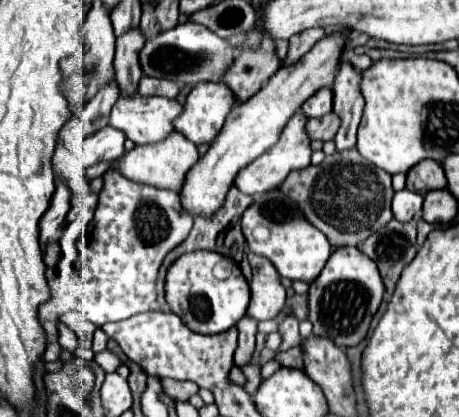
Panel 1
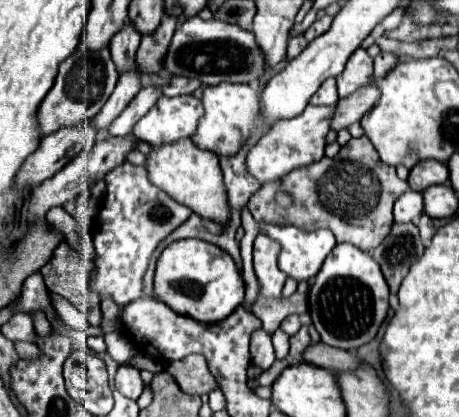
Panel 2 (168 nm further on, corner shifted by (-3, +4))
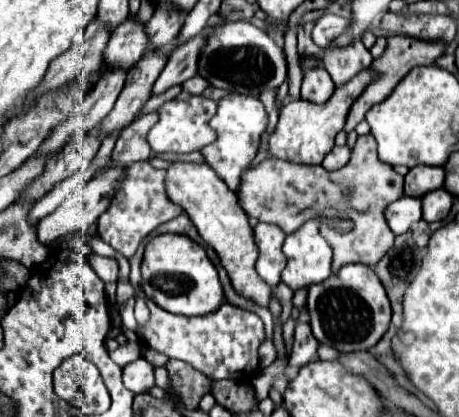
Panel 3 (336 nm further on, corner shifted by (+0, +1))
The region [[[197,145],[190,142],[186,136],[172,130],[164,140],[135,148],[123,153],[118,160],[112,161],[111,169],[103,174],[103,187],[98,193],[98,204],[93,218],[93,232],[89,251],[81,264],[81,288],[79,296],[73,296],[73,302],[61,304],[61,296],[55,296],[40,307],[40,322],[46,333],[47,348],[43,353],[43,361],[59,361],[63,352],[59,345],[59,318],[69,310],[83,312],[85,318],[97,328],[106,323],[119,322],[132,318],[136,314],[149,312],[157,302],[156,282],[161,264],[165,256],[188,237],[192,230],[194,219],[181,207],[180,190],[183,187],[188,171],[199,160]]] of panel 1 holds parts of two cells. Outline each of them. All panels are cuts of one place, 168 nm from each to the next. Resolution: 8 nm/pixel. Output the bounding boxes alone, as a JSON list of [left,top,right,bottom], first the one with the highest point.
[[111,129,199,193],[40,170,194,361]]

